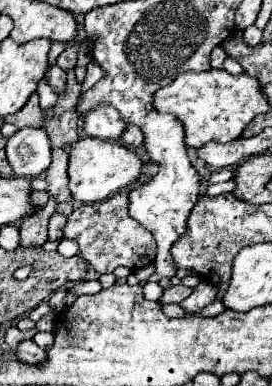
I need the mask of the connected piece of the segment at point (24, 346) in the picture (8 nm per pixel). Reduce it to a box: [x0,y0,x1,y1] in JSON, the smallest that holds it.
[17,340,47,364]

